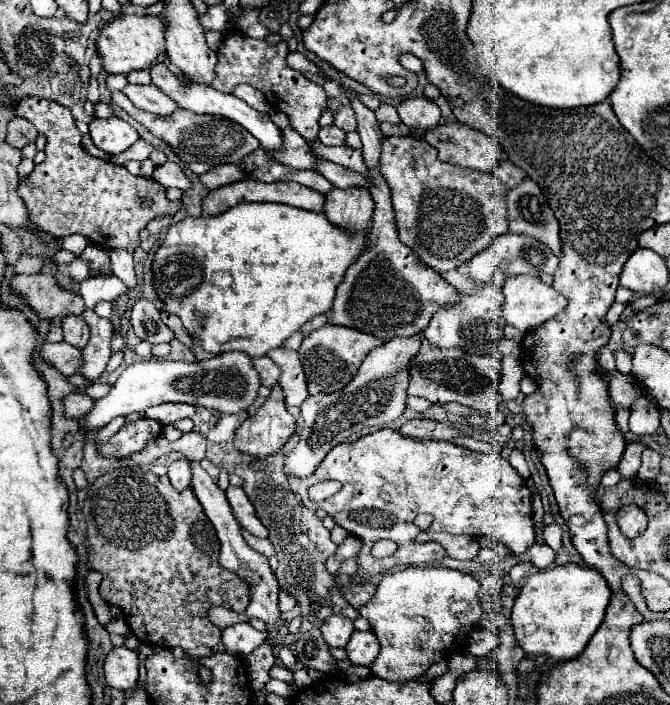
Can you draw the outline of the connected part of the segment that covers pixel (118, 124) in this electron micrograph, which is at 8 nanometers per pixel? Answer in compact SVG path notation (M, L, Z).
M119 117L93 119L89 123L89 135L99 149L103 149L111 155L117 155L117 153L129 149L139 139L137 131Z

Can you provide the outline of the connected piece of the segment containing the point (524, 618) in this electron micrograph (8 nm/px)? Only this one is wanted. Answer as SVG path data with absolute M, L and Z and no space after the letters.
M567 563L537 571L525 581L519 595L515 597L511 611L515 641L529 659L545 655L557 663L579 657L601 625L609 597L611 591L607 587L607 581L599 571L591 567Z

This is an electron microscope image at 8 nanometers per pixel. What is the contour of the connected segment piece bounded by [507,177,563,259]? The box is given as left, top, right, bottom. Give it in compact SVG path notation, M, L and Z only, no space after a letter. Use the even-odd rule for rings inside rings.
M527 177L523 185L517 185L507 193L507 203L509 231L539 239L561 259L563 251L559 241L559 223L539 185Z

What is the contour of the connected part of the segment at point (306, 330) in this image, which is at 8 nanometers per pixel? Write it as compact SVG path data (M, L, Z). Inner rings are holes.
M328 312L315 316L311 321L307 322L307 325L303 325L303 335L309 335L311 331L320 329L328 324Z

